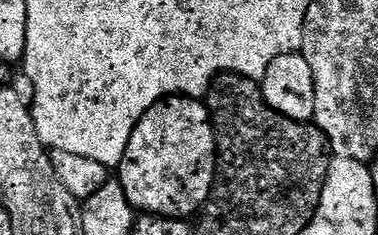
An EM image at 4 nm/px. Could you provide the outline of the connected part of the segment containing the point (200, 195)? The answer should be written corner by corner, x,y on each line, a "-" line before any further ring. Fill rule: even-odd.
174,94
155,101
138,118
137,125
133,127
133,133
125,146
121,163
115,169
115,179
120,184
127,202
138,213
189,218
209,202
216,170
217,134
213,130
213,118
208,107
200,99

